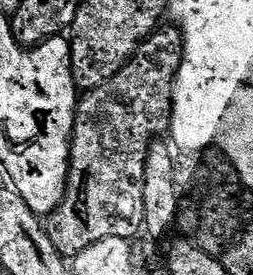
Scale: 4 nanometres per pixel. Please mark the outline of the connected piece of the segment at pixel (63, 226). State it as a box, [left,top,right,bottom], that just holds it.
[47,26,185,257]

